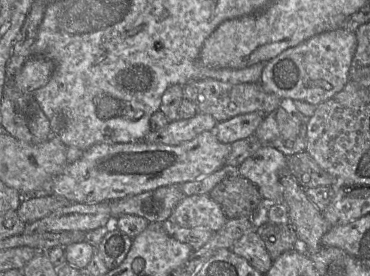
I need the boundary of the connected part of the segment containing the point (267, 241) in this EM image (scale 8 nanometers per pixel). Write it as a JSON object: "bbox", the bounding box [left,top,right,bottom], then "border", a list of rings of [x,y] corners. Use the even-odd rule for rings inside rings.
{"bbox":[255,222,302,260],"border":[[[265,222],[258,225],[255,231],[262,239],[272,260],[287,251],[302,250],[298,236],[290,224],[279,225]]]}

